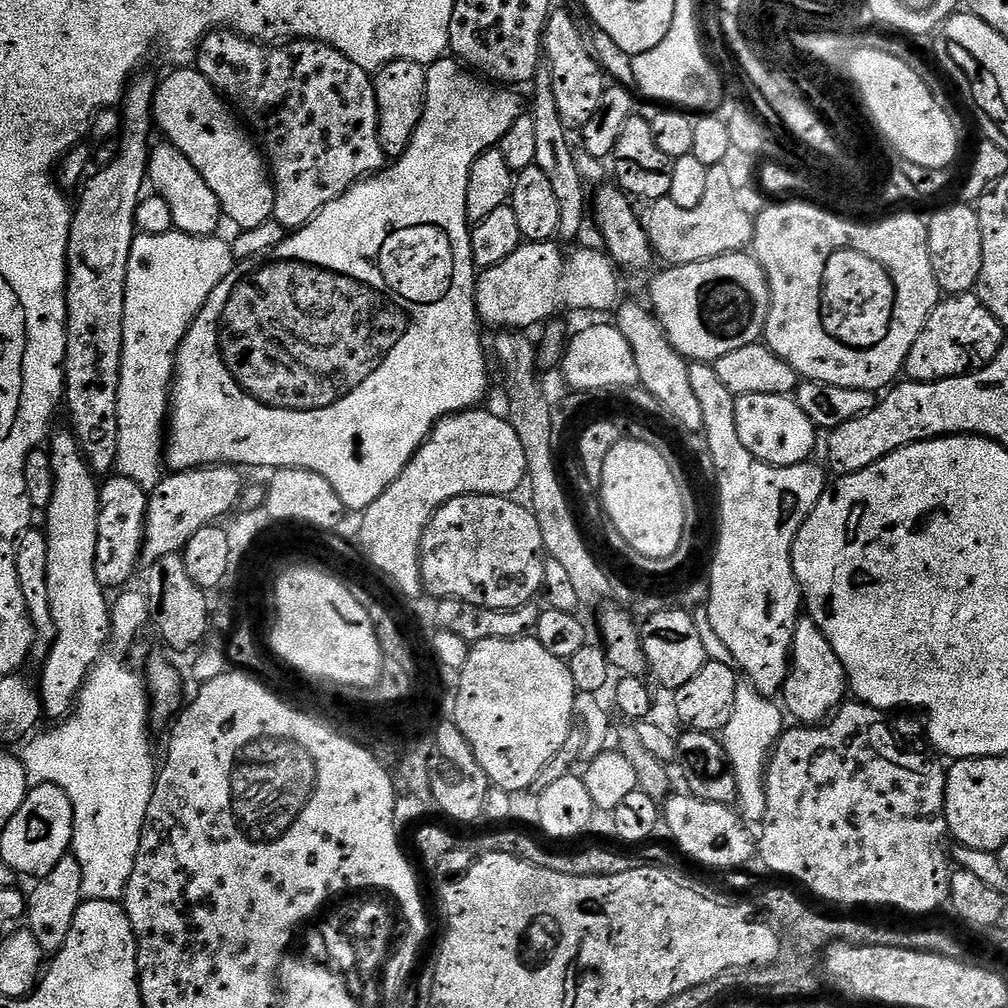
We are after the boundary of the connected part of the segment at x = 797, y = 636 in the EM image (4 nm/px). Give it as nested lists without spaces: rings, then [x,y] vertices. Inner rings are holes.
[[[801,618],[794,630],[792,662],[782,693],[782,704],[787,715],[804,724],[816,724],[826,719],[843,702],[844,692],[846,696],[848,691],[848,675],[838,654],[834,654],[834,646],[826,642],[826,634],[818,630],[814,621]]]

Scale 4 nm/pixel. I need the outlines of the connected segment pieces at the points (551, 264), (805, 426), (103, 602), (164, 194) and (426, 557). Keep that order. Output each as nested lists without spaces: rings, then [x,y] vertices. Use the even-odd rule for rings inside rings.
[[[524,242],[518,250],[506,258],[506,262],[483,269],[476,282],[476,313],[481,321],[493,330],[531,330],[535,324],[551,321],[555,312],[573,308],[576,312],[608,312],[619,309],[621,269],[612,263],[612,257],[603,251],[580,248],[567,260],[556,242]]]
[[[778,394],[737,396],[734,418],[736,419],[738,438],[742,438],[742,446],[746,446],[746,450],[750,450],[750,454],[754,454],[754,458],[758,458],[775,468],[789,468],[813,459],[818,429],[814,422],[810,422],[810,418],[806,418],[802,406],[798,406],[792,396],[779,396]]]
[[[53,431],[50,436],[50,455],[54,466],[54,498],[50,498],[50,506],[46,510],[48,516],[49,553],[47,555],[46,583],[49,587],[50,613],[53,615],[57,627],[57,637],[54,638],[50,654],[42,663],[44,673],[38,680],[38,693],[40,703],[43,705],[45,717],[59,721],[67,717],[72,707],[77,707],[84,691],[84,684],[92,667],[104,653],[106,642],[112,633],[112,614],[110,600],[106,595],[104,585],[98,582],[96,573],[96,547],[98,546],[98,510],[100,509],[100,489],[97,477],[80,453],[80,443],[71,431]]]
[[[160,142],[153,147],[148,158],[148,180],[154,187],[155,195],[160,196],[166,206],[170,206],[172,227],[187,236],[216,236],[219,233],[222,213],[214,190],[206,186],[206,178],[194,170],[194,162],[186,158],[173,144]]]
[[[459,496],[450,502],[446,502],[436,511],[434,518],[428,524],[424,537],[420,543],[420,579],[423,587],[428,588],[436,595],[436,598],[461,600],[470,602],[474,606],[493,608],[494,610],[510,610],[523,604],[531,604],[537,599],[538,593],[544,587],[544,562],[546,553],[543,544],[542,531],[539,529],[538,518],[527,503],[519,504],[516,498],[506,496]]]

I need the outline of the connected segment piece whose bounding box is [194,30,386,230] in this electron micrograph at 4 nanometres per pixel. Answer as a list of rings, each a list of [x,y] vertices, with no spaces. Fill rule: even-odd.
[[[217,30],[209,33],[208,36],[205,37],[205,40],[198,50],[196,59],[197,58],[197,62],[194,62],[195,67],[213,84],[216,91],[219,92],[225,100],[235,105],[239,115],[246,121],[247,127],[254,133],[255,139],[262,145],[262,152],[266,157],[266,163],[270,169],[272,182],[276,185],[276,197],[274,198],[272,219],[277,220],[284,229],[299,230],[307,227],[309,222],[315,218],[320,211],[330,206],[330,204],[337,200],[342,194],[346,194],[354,185],[359,184],[361,180],[379,173],[381,169],[385,167],[386,157],[380,145],[378,98],[376,97],[375,79],[373,79],[369,72],[362,70],[362,66],[354,66],[354,62],[350,62],[350,58],[346,58],[346,54],[342,54],[338,50],[334,50],[325,44],[319,44],[316,40],[294,40],[281,43],[279,46],[269,46],[263,42],[250,40],[247,36],[241,36],[238,32]]]

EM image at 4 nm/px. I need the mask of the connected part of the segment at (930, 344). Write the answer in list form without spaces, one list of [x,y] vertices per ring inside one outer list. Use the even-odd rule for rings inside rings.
[[[948,296],[941,299],[928,316],[922,334],[918,334],[910,354],[904,359],[902,372],[909,381],[918,384],[937,384],[946,378],[966,376],[986,367],[1005,342],[1006,329],[986,310],[979,296]]]

